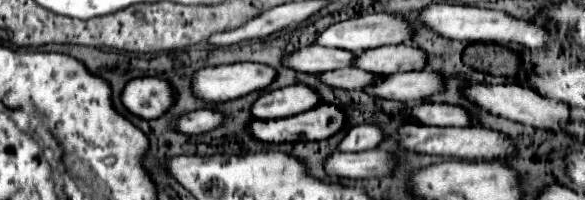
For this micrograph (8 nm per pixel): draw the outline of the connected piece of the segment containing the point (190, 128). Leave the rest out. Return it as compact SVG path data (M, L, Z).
M200 109L200 111L192 111L188 115L184 115L176 129L180 133L186 133L186 135L198 135L198 133L204 133L204 131L212 131L216 127L220 127L224 123L226 115L220 113L220 111L212 111L212 109Z

